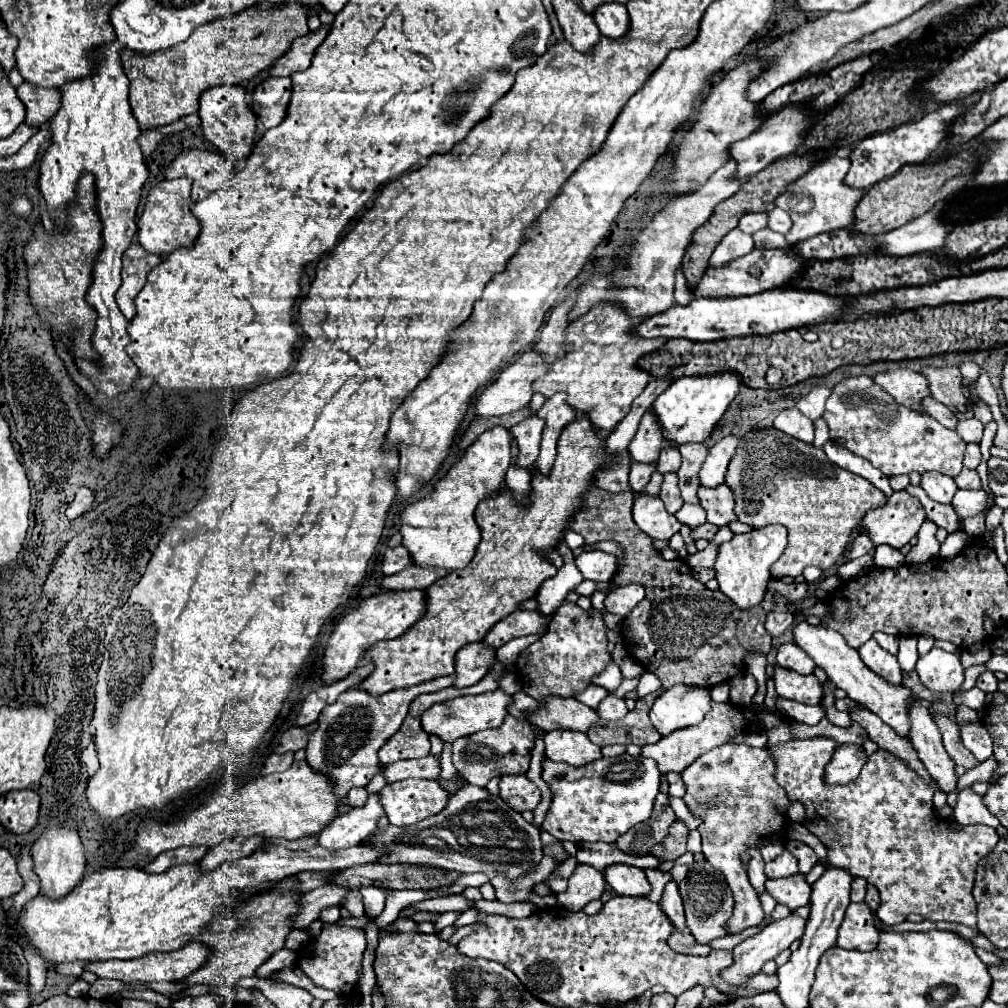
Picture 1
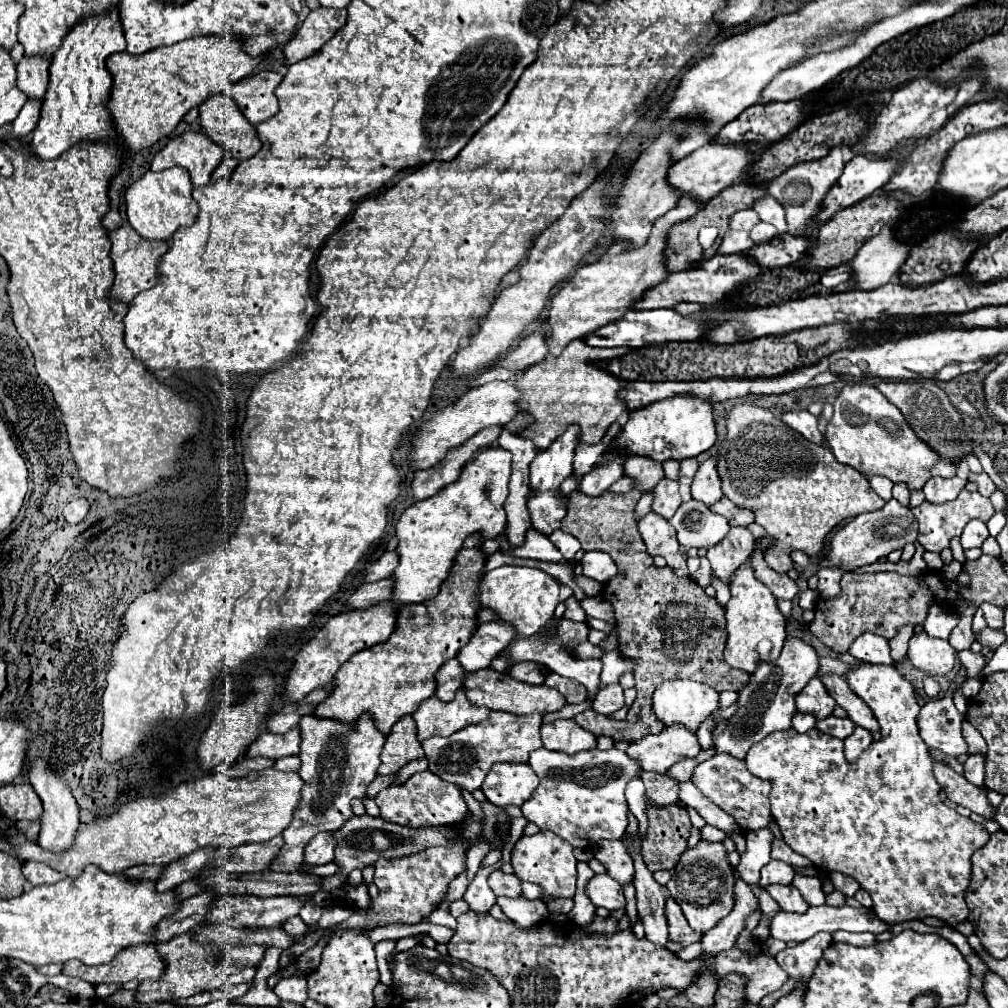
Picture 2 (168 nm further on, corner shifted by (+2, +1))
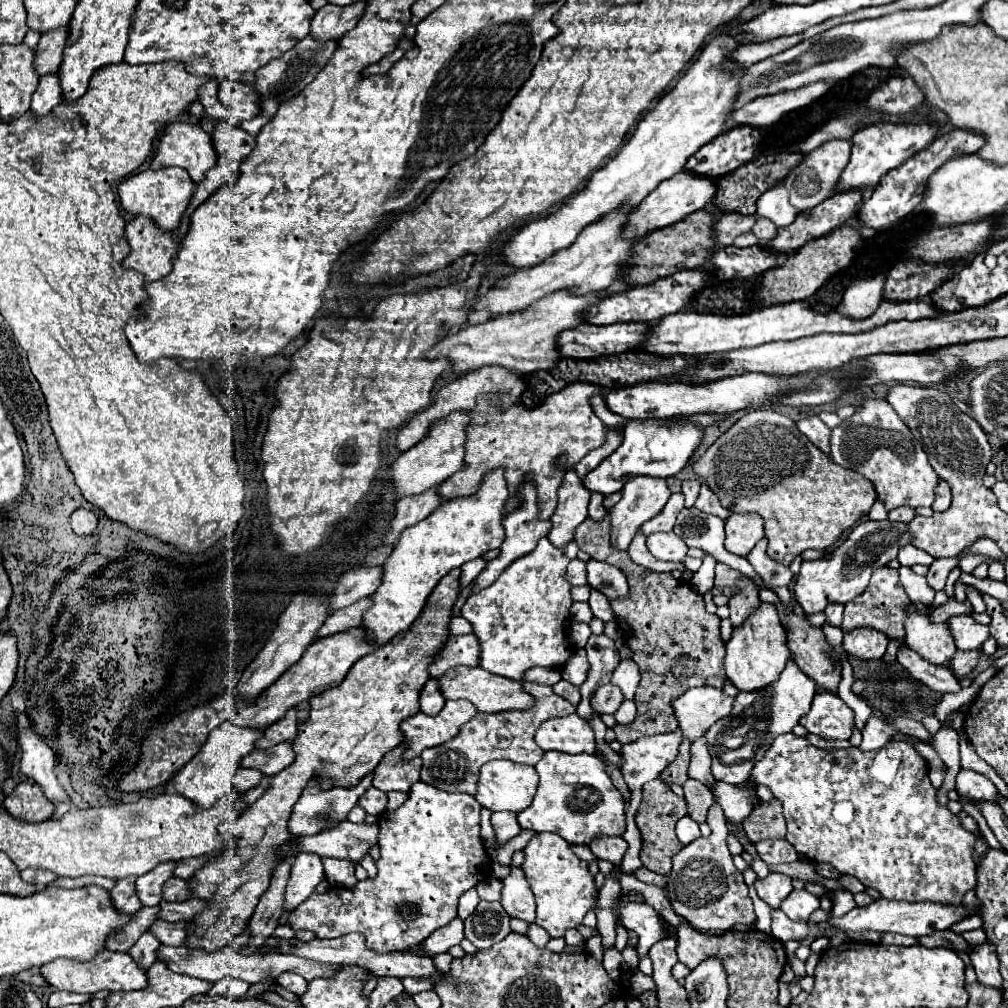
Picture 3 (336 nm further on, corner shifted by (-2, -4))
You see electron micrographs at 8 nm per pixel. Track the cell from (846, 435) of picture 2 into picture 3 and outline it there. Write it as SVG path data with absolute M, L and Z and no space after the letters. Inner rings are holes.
M866 398L850 418L842 420L842 424L832 430L830 446L832 460L838 462L838 466L868 478L876 486L878 498L886 502L888 510L898 506L932 506L934 488L940 478L930 466L926 452L914 440L910 428L898 418L888 400Z

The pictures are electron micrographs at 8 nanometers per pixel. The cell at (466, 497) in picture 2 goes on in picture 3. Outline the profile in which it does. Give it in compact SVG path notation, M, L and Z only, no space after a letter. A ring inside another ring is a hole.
M494 468L486 472L476 494L442 502L428 518L408 526L400 534L394 552L384 564L382 586L374 592L374 608L364 616L364 626L378 646L392 640L398 632L404 632L412 620L422 614L430 592L450 568L460 568L464 562L502 546L504 506L508 498L510 490L504 478L504 468Z

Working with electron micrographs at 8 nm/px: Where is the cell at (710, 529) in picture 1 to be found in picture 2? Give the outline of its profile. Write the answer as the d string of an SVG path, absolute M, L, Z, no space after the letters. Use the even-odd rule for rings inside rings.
M732 527L720 545L708 549L706 557L712 565L714 577L730 585L734 571L738 571L738 567L746 563L752 549L754 549L752 533L746 527Z

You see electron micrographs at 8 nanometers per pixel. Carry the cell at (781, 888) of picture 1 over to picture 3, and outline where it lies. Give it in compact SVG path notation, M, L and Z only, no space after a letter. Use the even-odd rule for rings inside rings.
M792 890L790 896L784 898L780 904L780 910L790 918L790 920L808 920L810 914L820 906L820 900L812 896L806 890Z

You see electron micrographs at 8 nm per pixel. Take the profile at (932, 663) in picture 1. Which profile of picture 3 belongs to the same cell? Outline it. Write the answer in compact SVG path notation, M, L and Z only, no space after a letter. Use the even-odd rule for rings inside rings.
M912 602L910 616L904 622L906 628L906 644L918 656L928 660L936 666L946 666L954 654L956 644L952 634L946 630L944 624L930 624L928 622L928 606Z

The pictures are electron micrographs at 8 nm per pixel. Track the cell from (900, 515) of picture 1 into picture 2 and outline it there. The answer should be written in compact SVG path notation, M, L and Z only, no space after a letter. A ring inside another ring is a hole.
M890 499L882 509L872 513L862 513L850 523L846 523L830 541L830 549L818 567L840 567L844 573L858 567L876 563L878 559L890 555L896 549L902 549L906 543L914 543L918 537L918 521L914 519L910 507L900 505L896 499Z

